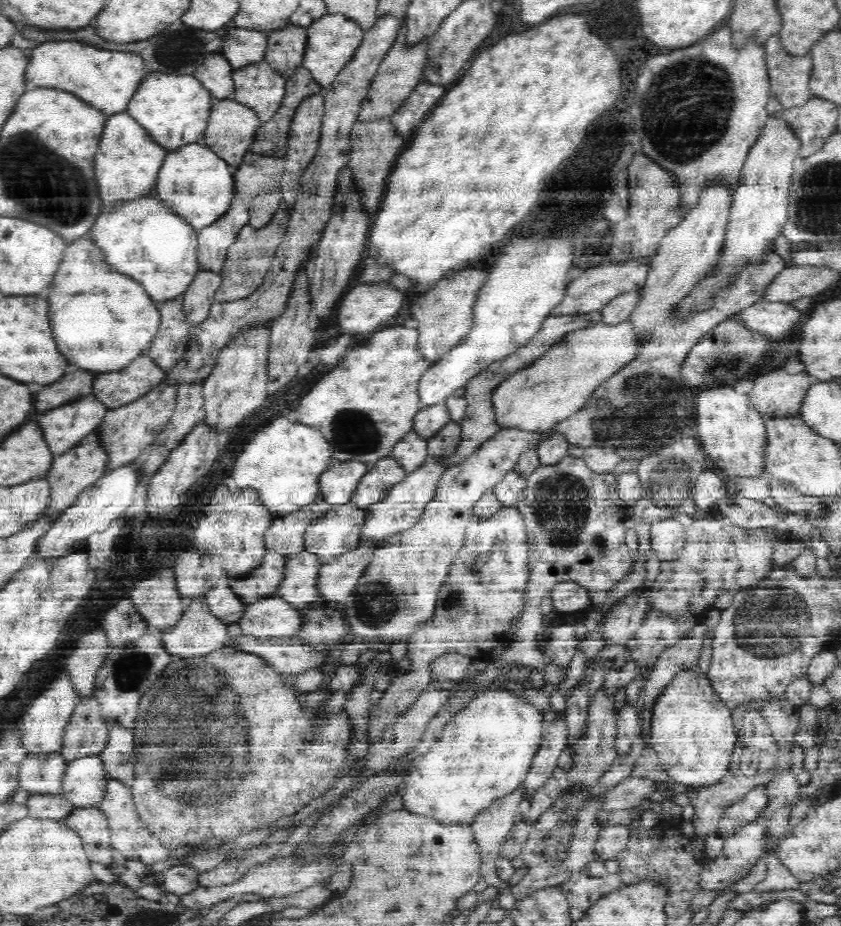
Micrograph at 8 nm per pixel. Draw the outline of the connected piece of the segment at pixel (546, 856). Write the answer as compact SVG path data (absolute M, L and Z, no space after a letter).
M562 792L548 814L538 822L538 827L531 832L528 843L522 850L521 857L528 872L517 884L511 886L511 892L517 901L524 900L533 892L565 883L586 868L591 853L595 852L597 832L601 828L596 825L601 798L602 795L590 799L588 792L580 792L574 796Z

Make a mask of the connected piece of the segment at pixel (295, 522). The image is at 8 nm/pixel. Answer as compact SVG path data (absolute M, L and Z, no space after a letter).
M319 498L292 514L277 516L265 532L265 548L288 556L304 551L309 526L332 508L333 505Z

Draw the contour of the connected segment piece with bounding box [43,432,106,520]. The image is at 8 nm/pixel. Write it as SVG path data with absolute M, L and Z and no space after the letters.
M97 433L88 435L76 447L55 457L51 469L43 476L49 488L44 515L49 519L59 517L69 506L76 504L86 487L94 484L105 474L106 453L97 443Z

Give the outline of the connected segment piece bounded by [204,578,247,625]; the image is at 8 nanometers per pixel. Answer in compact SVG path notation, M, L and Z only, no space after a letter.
M222 578L204 597L211 612L226 625L238 623L245 614L247 603L230 587L228 578Z

